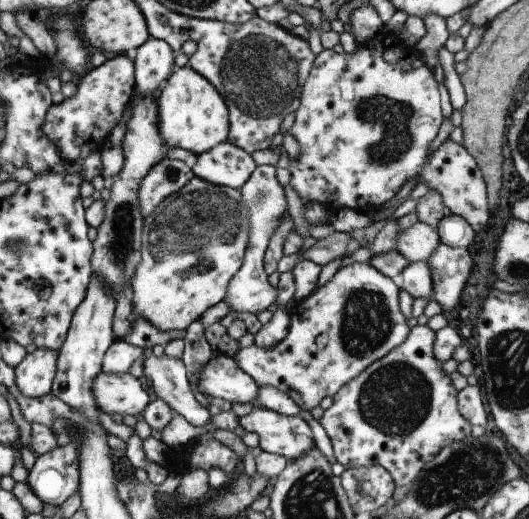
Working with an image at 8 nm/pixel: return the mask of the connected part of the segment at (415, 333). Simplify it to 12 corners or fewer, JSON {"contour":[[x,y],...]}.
{"contour":[[413,326],[343,384],[319,424],[344,469],[379,465],[401,502],[470,435]]}

